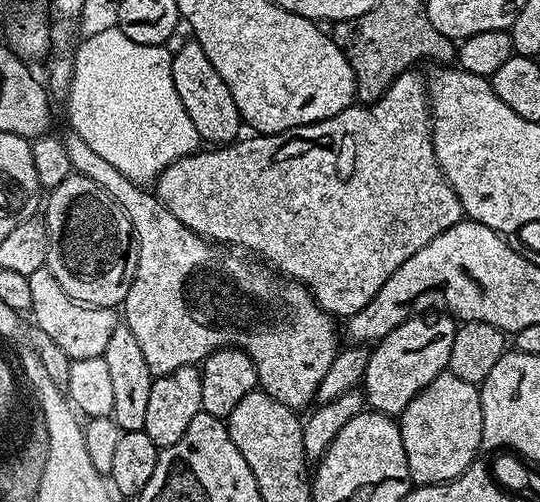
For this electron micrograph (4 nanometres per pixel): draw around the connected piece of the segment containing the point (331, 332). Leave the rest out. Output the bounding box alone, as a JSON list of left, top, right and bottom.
[64,131,340,409]

